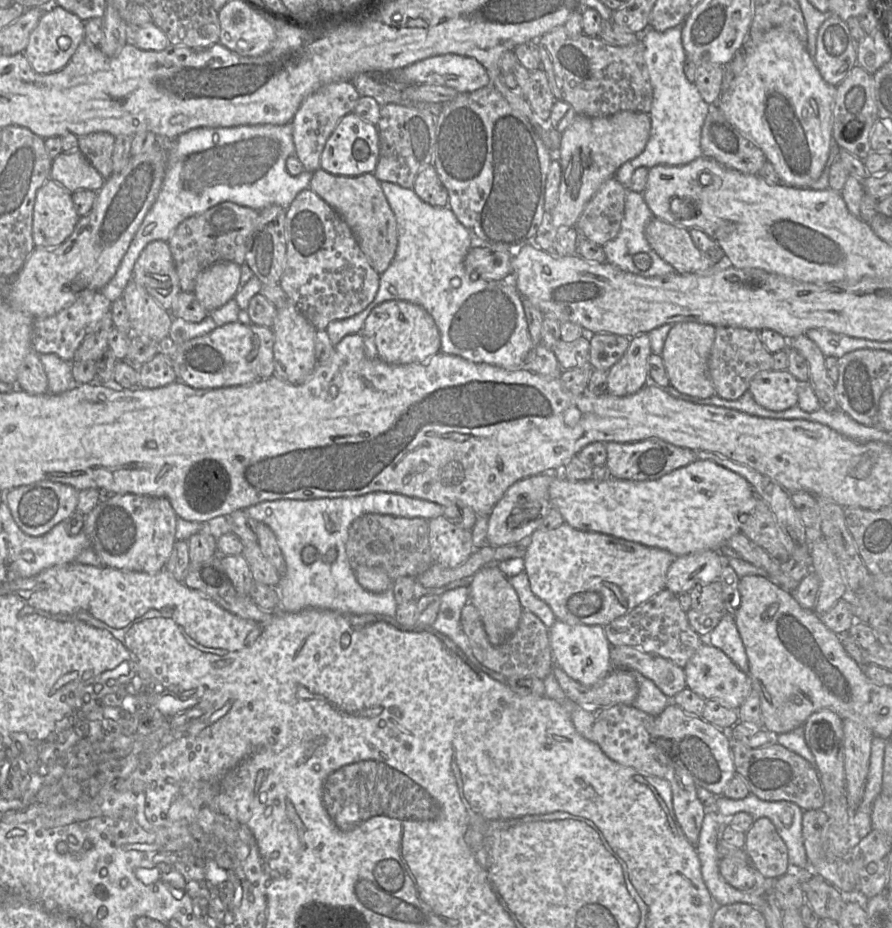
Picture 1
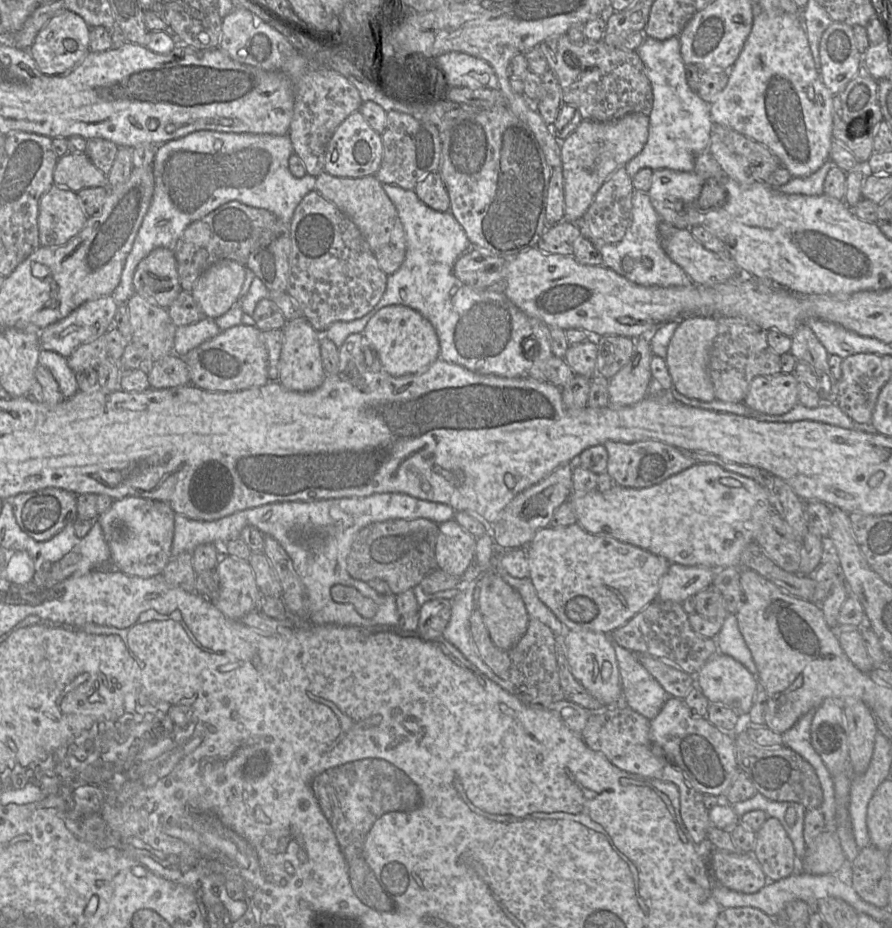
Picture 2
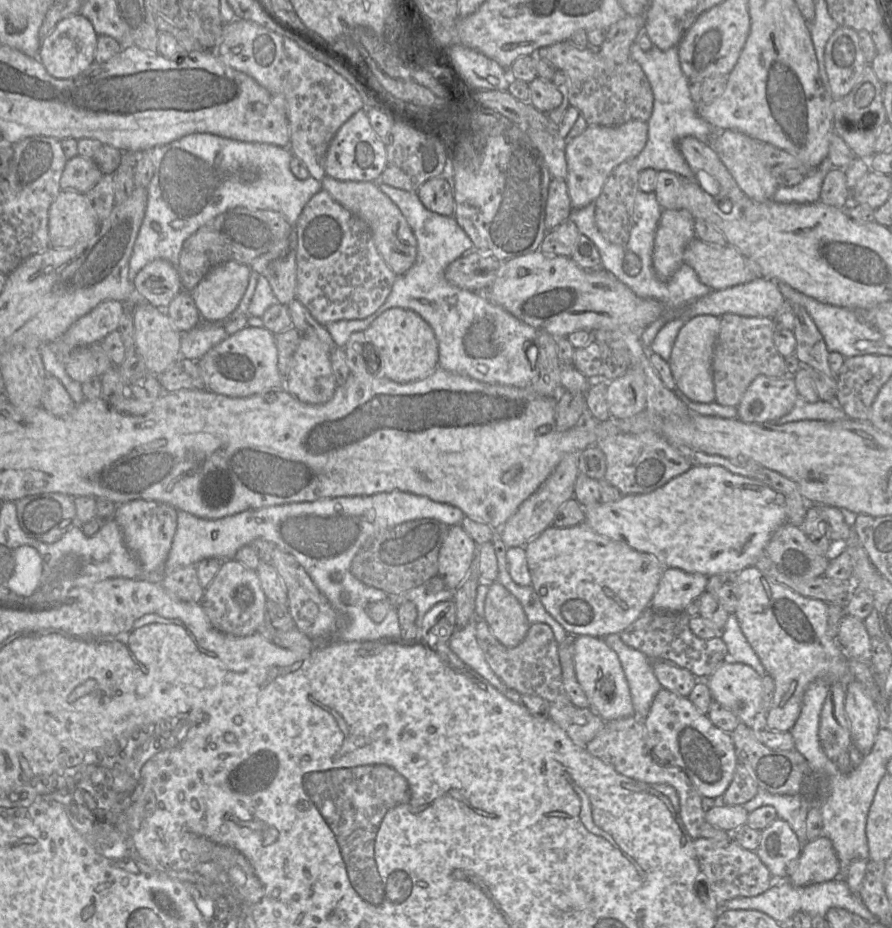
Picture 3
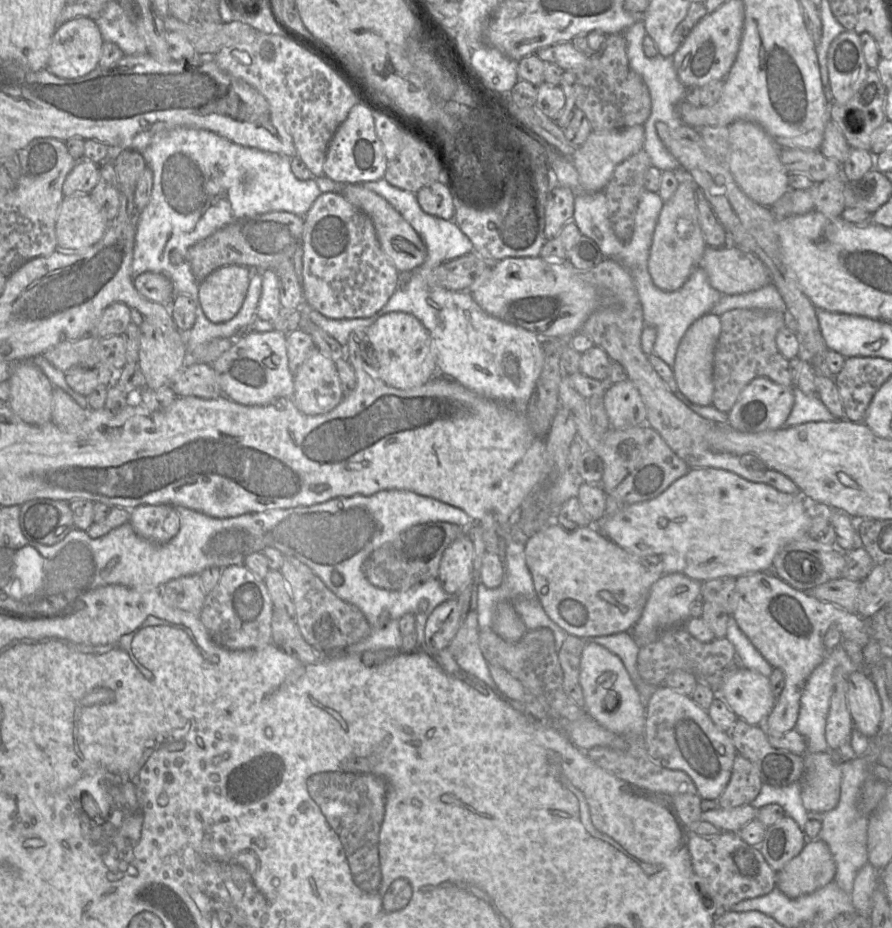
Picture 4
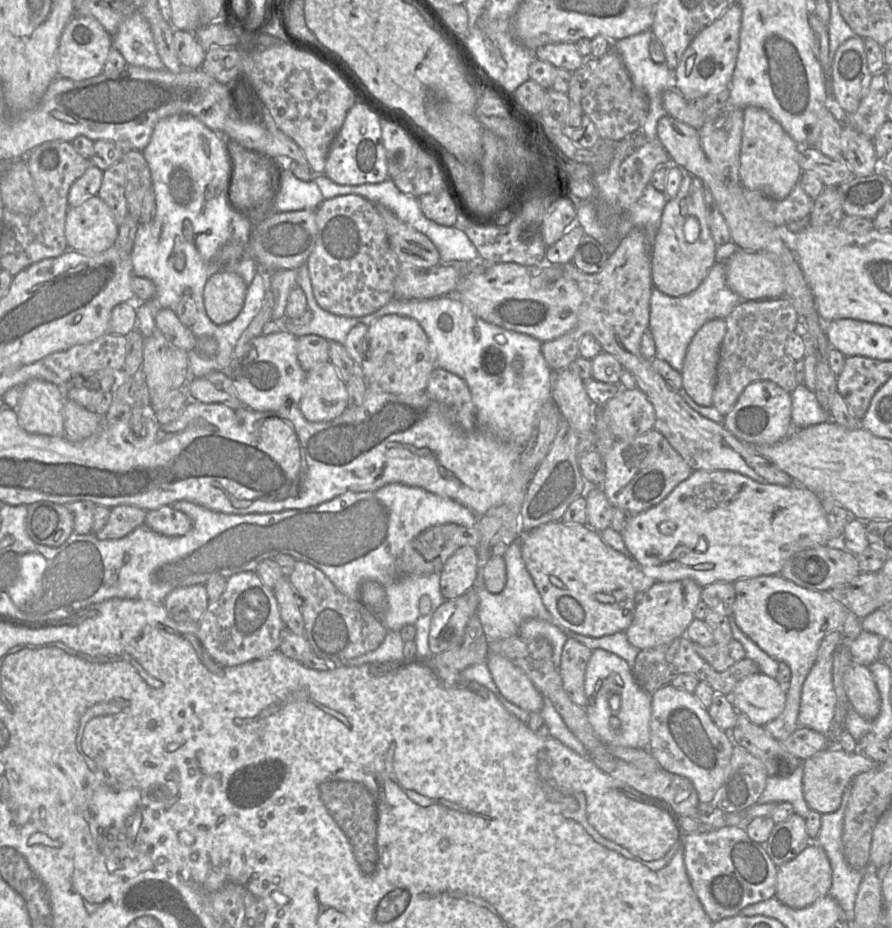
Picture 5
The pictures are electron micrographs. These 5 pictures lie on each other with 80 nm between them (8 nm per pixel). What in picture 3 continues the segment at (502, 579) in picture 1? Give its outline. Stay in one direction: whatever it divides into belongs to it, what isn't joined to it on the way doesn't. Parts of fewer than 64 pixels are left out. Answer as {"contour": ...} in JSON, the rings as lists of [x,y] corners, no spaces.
{"contour":[[[498,581],[489,586],[484,603],[484,620],[493,636],[508,648],[519,645],[530,627],[517,598]]]}

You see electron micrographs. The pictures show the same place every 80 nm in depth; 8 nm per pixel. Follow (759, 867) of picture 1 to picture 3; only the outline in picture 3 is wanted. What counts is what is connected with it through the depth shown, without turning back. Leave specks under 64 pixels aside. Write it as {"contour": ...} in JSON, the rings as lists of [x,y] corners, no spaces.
{"contour":[[[777,817],[761,831],[755,852],[775,880],[786,880],[794,870],[802,846],[789,824]]]}

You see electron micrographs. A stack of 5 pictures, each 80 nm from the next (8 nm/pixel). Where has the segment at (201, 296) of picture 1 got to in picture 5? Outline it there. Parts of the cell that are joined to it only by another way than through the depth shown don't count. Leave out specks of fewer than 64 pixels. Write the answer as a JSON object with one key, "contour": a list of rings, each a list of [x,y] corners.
{"contour":[[[220,270],[213,274],[204,287],[206,313],[216,325],[234,320],[244,306],[247,286],[238,274]]]}

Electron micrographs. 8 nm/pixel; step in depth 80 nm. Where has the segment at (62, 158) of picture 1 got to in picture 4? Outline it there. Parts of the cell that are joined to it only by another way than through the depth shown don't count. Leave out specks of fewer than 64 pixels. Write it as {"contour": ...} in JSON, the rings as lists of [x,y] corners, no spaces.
{"contour":[[[89,159],[77,160],[63,184],[64,196],[89,194],[100,180],[100,165]]]}

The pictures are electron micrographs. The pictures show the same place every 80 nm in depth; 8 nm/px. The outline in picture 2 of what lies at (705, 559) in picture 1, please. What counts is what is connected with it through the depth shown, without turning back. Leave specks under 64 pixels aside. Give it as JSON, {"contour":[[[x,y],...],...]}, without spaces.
{"contour":[[[671,563],[660,582],[657,599],[682,603],[712,584],[715,572],[707,566]]]}

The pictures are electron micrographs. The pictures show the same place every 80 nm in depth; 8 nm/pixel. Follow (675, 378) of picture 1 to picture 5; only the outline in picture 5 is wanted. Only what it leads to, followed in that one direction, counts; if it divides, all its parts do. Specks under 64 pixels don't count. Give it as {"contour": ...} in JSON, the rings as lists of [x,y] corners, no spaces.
{"contour":[[[724,319],[704,323],[689,343],[680,372],[683,389],[693,401],[705,407],[713,403],[720,347],[726,330]]]}

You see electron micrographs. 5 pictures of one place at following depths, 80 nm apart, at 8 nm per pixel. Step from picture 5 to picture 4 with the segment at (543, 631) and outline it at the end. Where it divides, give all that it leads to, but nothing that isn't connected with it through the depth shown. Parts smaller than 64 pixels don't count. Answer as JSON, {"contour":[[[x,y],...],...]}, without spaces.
{"contour":[[[518,596],[515,597],[512,604],[527,631],[545,627],[553,632],[555,650],[558,653],[568,633],[548,617],[539,599],[528,599],[523,596]]]}

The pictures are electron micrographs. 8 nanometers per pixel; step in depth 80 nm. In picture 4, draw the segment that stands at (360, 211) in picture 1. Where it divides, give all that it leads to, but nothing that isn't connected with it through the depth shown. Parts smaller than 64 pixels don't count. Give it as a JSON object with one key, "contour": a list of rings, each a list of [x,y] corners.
{"contour":[[[347,184],[340,193],[349,203],[371,219],[382,251],[400,273],[412,273],[426,260],[427,250],[412,226],[383,197],[366,189],[363,184]]]}

